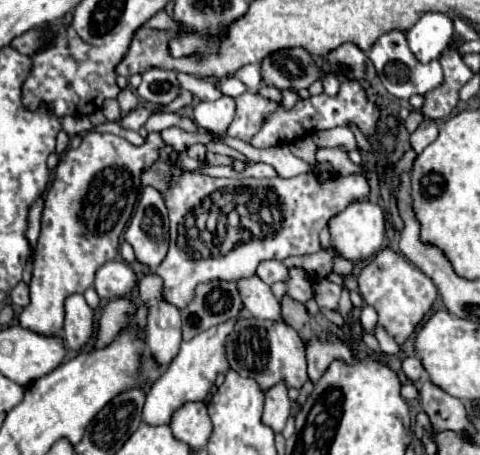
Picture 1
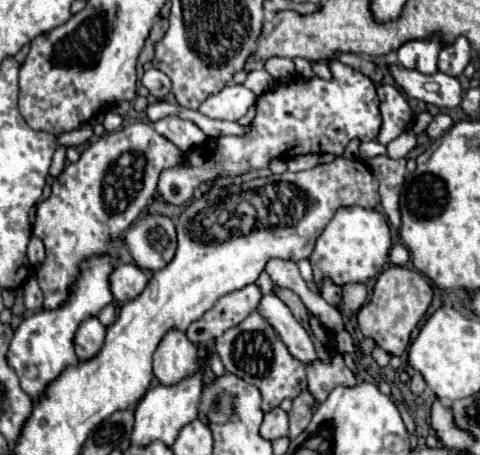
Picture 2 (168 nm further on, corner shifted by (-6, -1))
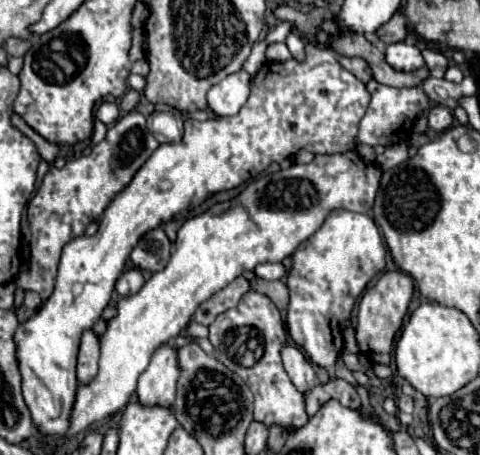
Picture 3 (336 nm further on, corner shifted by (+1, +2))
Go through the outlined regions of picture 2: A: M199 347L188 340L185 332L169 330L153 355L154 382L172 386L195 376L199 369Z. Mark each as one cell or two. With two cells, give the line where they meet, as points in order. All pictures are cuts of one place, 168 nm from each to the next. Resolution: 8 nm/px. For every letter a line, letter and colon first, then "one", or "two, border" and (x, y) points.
A: one

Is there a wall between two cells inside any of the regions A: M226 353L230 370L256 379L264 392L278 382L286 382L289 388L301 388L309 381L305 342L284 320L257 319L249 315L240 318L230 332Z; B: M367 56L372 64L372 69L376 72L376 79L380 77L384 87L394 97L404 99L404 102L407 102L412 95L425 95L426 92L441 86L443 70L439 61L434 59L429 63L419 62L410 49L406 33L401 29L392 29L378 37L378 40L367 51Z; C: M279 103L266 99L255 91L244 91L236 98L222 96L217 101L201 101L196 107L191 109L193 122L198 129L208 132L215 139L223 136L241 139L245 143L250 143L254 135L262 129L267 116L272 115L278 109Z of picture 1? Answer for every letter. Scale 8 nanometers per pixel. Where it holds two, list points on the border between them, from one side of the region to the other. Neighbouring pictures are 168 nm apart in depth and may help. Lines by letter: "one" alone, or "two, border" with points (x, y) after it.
A: one
B: one
C: two, border (235, 98), (234, 115), (227, 128), (227, 135)

